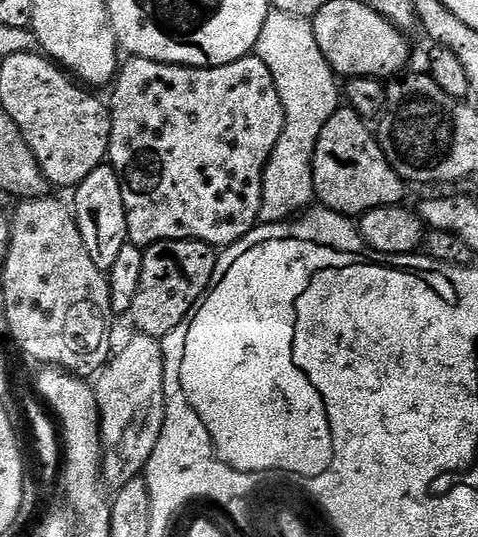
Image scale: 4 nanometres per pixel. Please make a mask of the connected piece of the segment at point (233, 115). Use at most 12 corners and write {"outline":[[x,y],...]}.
{"outline":[[130,56],[108,162],[131,243],[259,225],[286,119],[264,60]]}

